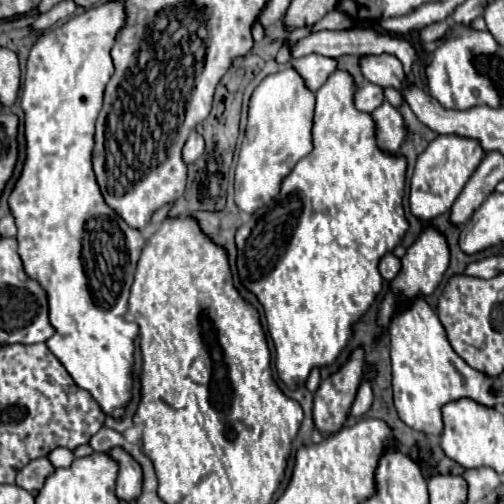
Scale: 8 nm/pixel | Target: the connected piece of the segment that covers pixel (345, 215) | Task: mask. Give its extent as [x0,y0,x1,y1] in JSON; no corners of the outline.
[235,70,409,388]

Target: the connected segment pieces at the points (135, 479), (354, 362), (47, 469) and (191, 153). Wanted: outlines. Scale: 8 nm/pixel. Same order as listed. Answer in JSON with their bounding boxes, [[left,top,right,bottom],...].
[[109,448,143,502],[313,346,363,434],[17,458,53,492],[183,130,205,164]]

